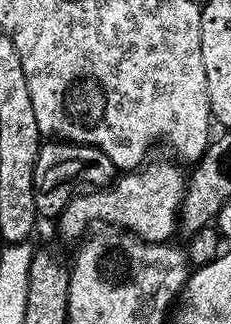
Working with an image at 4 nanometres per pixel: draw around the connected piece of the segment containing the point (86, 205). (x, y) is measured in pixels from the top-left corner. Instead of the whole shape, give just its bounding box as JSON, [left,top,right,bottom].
[58,159,188,243]

